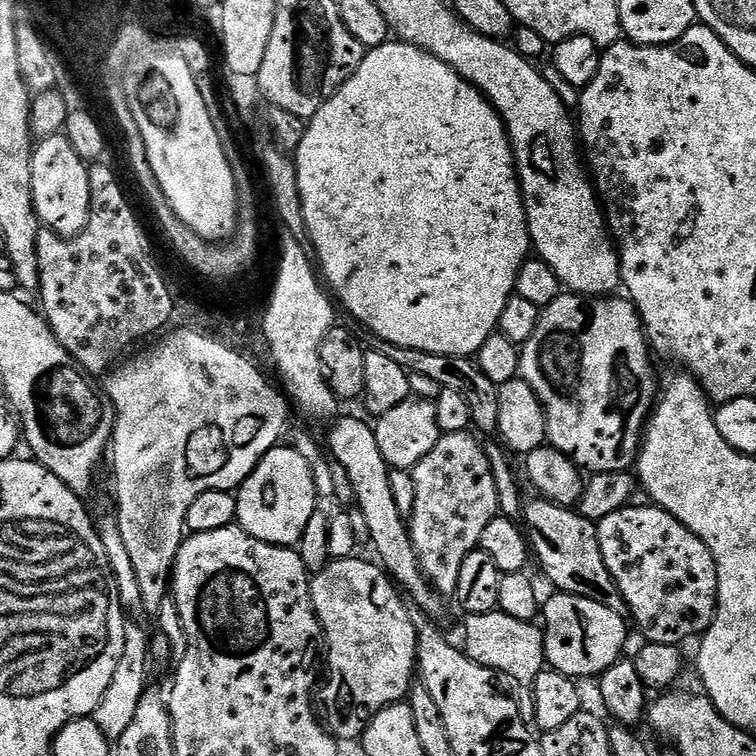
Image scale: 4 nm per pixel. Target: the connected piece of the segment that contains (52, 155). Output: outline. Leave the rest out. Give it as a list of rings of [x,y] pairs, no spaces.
[[[61,134],[39,141],[32,149],[34,210],[41,225],[59,236],[77,236],[88,224],[90,206],[89,165]]]

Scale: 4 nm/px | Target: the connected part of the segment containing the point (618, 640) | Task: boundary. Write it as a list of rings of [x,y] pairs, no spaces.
[[[556,592],[549,600],[547,597],[543,605],[543,620],[544,655],[547,663],[562,674],[573,678],[598,678],[625,655],[624,643],[628,640],[629,628],[625,617],[614,610],[606,610],[606,606],[598,606],[598,602],[590,602],[590,598]]]

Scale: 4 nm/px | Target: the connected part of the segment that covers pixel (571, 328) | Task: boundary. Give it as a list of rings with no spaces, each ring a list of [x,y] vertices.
[[[560,295],[542,309],[534,334],[520,348],[519,379],[525,380],[542,402],[547,443],[588,474],[626,472],[635,465],[648,418],[658,403],[656,368],[652,365],[653,353],[644,334],[644,323],[631,300],[612,299],[616,298]]]

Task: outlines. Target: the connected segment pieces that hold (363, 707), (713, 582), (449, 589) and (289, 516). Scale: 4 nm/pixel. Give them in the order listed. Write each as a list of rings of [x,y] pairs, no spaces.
[[[356,559],[332,560],[311,577],[312,601],[316,617],[320,619],[326,660],[328,656],[328,685],[324,688],[322,720],[328,731],[340,742],[359,741],[363,737],[367,721],[386,706],[399,704],[407,697],[418,672],[416,631],[412,612],[401,589],[379,563],[371,564],[368,560]]]
[[[629,506],[606,514],[596,524],[598,546],[602,546],[602,562],[610,570],[610,578],[618,586],[628,607],[627,615],[631,623],[640,627],[643,639],[647,642],[666,642],[683,645],[684,640],[695,641],[704,635],[716,617],[716,595],[718,594],[718,570],[710,550],[678,518],[666,510],[655,506],[636,508]]]
[[[471,431],[443,433],[437,445],[410,470],[414,482],[414,504],[406,520],[408,533],[416,547],[422,570],[444,598],[455,597],[458,578],[462,574],[462,562],[466,562],[471,552],[479,549],[486,526],[490,526],[495,516],[501,515],[490,459],[487,457],[485,445],[479,439],[481,437]]]
[[[284,447],[271,448],[240,485],[235,493],[236,520],[240,527],[262,542],[296,546],[311,515],[318,510],[318,497],[306,458],[302,458],[295,447]]]

